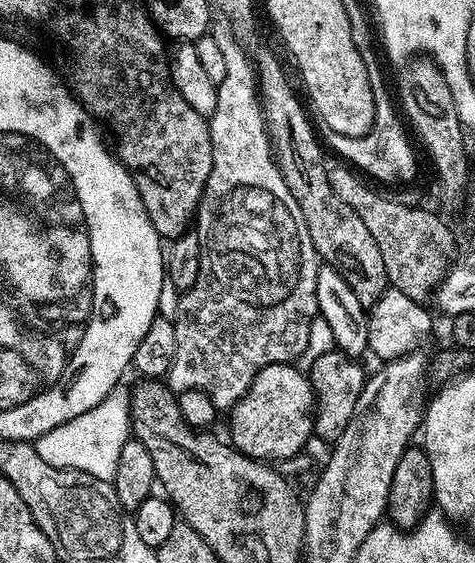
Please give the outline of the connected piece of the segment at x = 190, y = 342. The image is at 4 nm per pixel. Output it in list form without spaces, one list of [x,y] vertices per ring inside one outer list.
[[[219,19],[214,22],[209,35],[217,39],[217,47],[221,47],[225,58],[225,80],[217,87],[217,111],[209,119],[211,126],[211,146],[213,147],[213,167],[209,171],[209,179],[203,188],[203,198],[199,200],[197,214],[197,232],[201,247],[201,267],[197,275],[197,283],[192,289],[186,290],[179,298],[179,306],[174,315],[175,330],[177,331],[177,355],[173,355],[173,367],[167,373],[166,384],[172,390],[200,389],[209,395],[216,410],[227,411],[236,405],[247,394],[247,388],[253,379],[265,367],[294,362],[305,351],[305,343],[309,343],[309,327],[314,317],[320,316],[317,301],[317,277],[321,266],[319,252],[313,247],[313,239],[309,239],[309,227],[305,227],[305,215],[301,215],[301,207],[297,207],[297,199],[289,195],[289,187],[285,187],[283,173],[273,156],[273,146],[267,135],[267,127],[260,105],[260,95],[257,92],[256,66],[243,54],[240,42],[232,33],[226,21]]]

